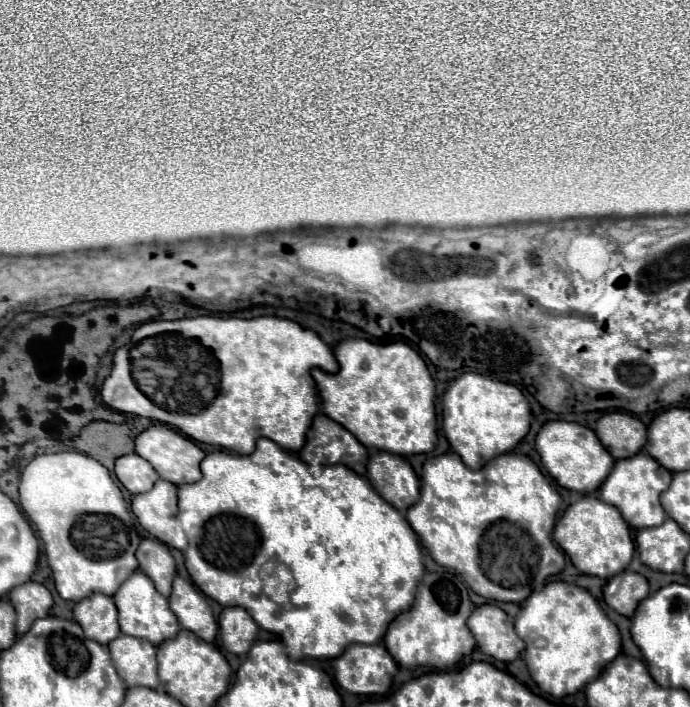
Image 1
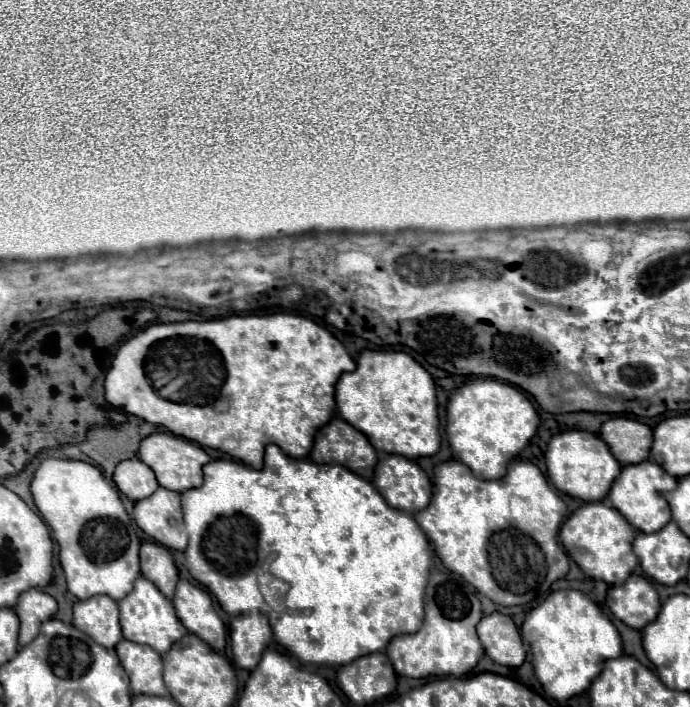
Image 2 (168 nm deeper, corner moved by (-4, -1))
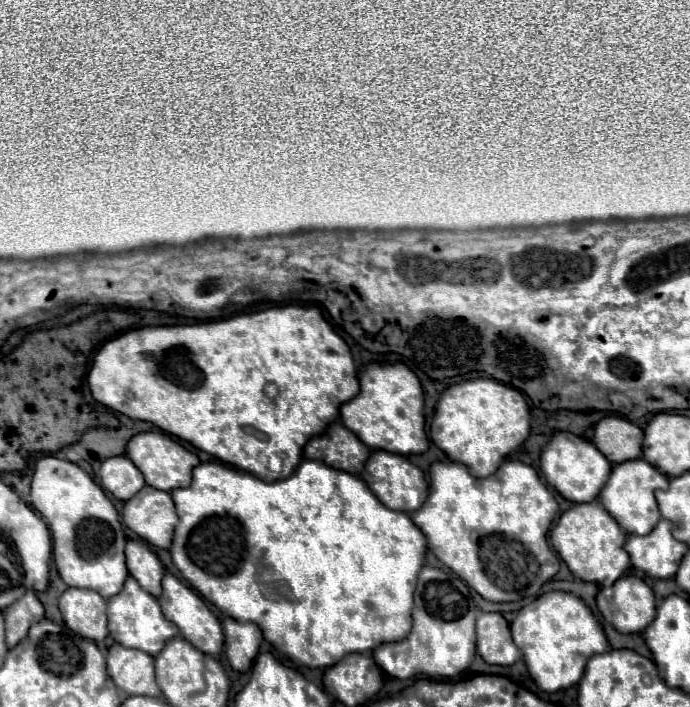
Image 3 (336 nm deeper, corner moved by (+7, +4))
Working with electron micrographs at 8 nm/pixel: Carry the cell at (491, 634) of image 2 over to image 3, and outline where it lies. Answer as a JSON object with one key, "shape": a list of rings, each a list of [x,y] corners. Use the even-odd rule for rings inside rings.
{"shape":[[[480,612],[476,620],[476,634],[476,650],[486,664],[512,666],[518,660],[520,650],[516,648],[510,634],[510,626],[502,614]]]}

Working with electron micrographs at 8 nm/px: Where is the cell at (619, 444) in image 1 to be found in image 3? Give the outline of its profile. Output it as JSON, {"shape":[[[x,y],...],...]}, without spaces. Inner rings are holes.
{"shape":[[[606,416],[596,424],[592,442],[612,464],[620,464],[640,458],[642,438],[644,432],[636,424],[618,416]]]}

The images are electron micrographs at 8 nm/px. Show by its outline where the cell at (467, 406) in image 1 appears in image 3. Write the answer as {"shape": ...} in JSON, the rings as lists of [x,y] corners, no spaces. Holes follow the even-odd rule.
{"shape":[[[474,378],[452,384],[438,400],[430,424],[432,442],[452,462],[460,462],[472,476],[492,476],[500,462],[530,434],[530,410],[524,396],[498,380]]]}

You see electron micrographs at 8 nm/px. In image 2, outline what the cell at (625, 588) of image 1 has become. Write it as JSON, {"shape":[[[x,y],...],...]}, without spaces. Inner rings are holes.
{"shape":[[[631,575],[623,585],[609,589],[607,607],[629,627],[643,629],[657,617],[661,603],[649,579]]]}

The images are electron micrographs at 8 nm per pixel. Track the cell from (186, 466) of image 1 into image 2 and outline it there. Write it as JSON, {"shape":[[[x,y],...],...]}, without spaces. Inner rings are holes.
{"shape":[[[151,433],[149,437],[145,437],[139,447],[139,459],[155,471],[161,487],[177,491],[177,493],[203,485],[201,467],[211,461],[211,457],[205,453],[205,449],[201,445],[187,441],[183,437],[175,437],[171,433]]]}

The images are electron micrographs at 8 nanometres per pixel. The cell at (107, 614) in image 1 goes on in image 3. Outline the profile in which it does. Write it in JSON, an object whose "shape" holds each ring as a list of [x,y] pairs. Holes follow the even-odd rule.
{"shape":[[[68,588],[60,596],[60,612],[64,616],[64,624],[78,636],[94,642],[108,636],[106,600],[98,592]]]}

